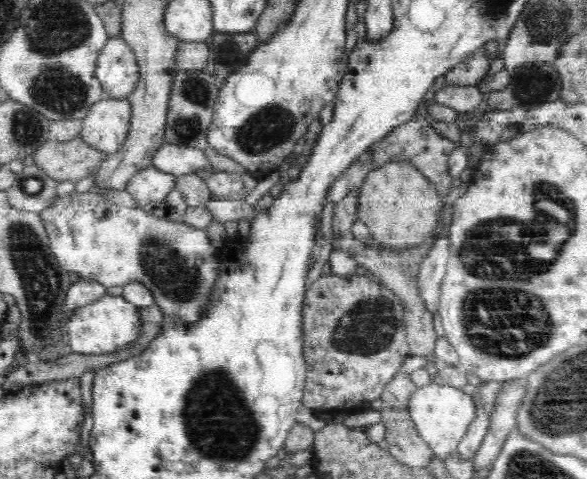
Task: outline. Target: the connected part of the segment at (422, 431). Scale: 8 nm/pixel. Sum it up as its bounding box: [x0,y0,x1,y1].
[410,382,478,462]

